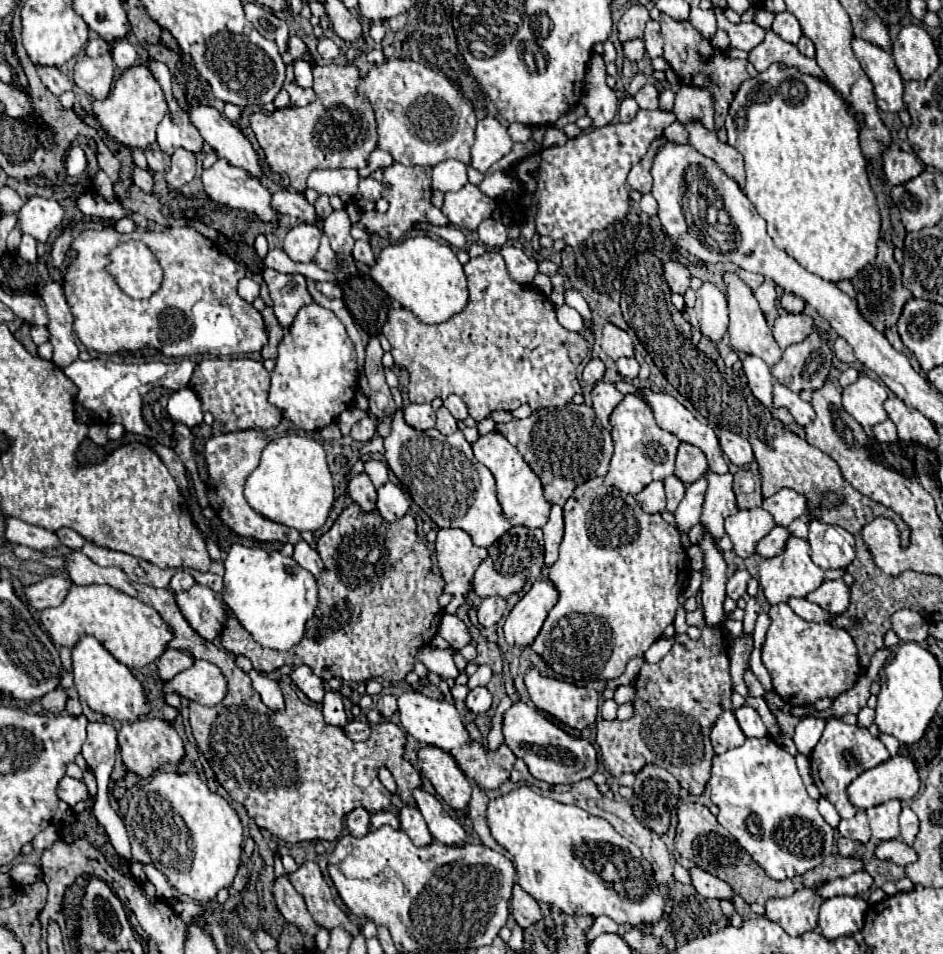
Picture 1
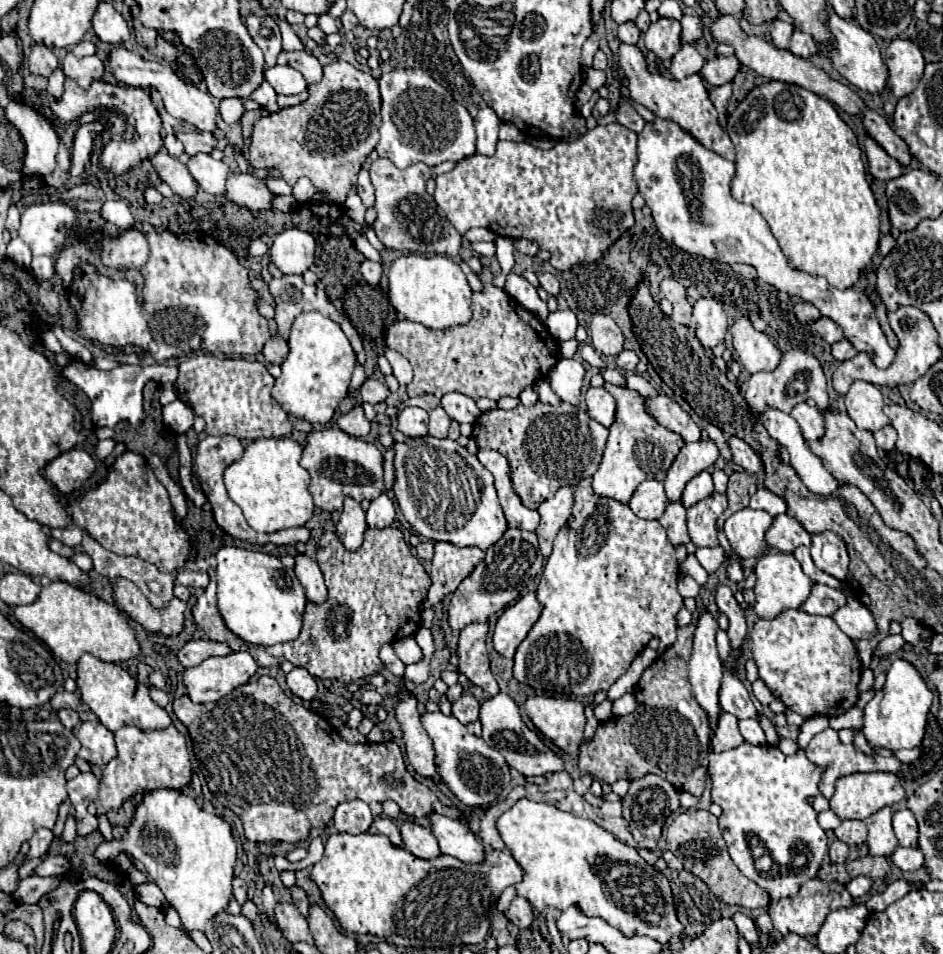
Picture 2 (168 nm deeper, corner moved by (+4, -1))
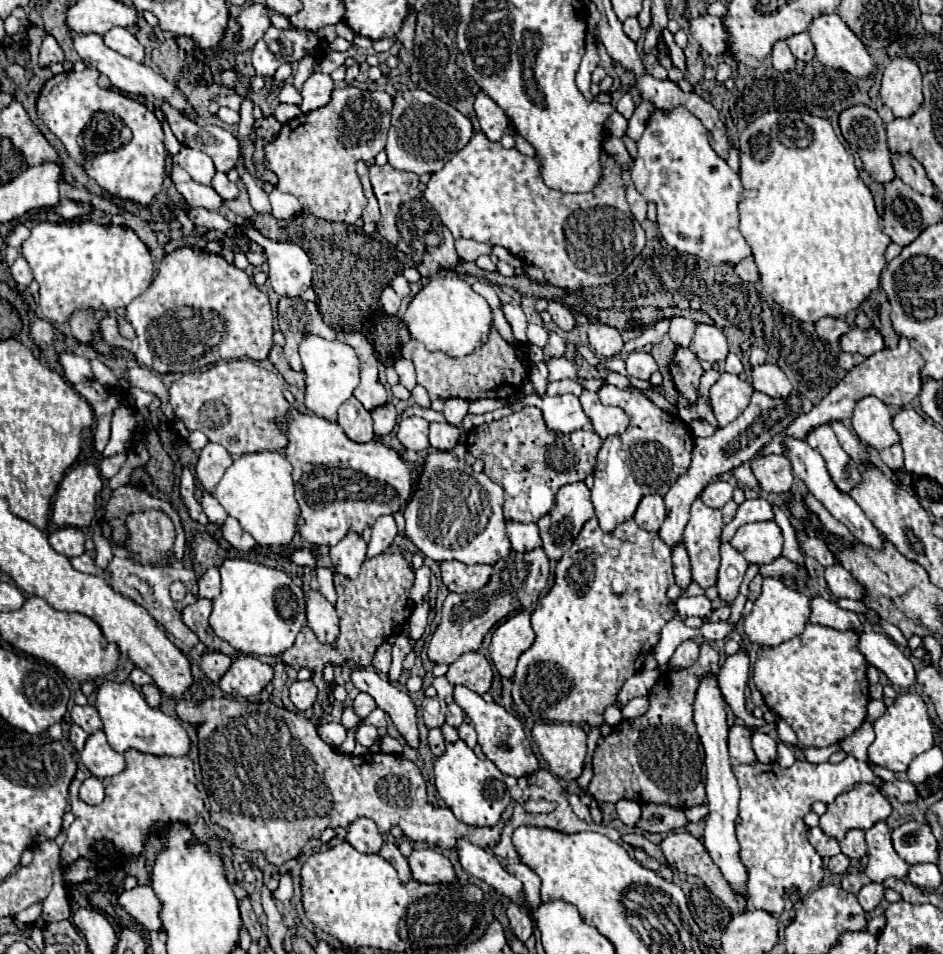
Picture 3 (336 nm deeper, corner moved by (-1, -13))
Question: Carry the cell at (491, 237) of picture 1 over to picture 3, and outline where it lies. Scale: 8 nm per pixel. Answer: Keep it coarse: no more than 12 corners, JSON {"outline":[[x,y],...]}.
{"outline":[[457,240],[457,254],[465,262],[475,262],[481,254],[491,254],[489,244]]}

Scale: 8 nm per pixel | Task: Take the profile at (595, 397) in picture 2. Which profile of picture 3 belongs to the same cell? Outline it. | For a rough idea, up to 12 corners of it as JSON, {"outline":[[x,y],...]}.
{"outline":[[595,392],[579,396],[593,430],[615,436],[627,430],[621,408],[603,406]]}

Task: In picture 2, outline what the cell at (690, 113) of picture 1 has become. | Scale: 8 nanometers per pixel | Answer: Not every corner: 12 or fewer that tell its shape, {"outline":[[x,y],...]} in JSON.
{"outline":[[730,82],[714,88],[710,100],[720,112],[720,124],[726,128],[726,106],[732,96]]}

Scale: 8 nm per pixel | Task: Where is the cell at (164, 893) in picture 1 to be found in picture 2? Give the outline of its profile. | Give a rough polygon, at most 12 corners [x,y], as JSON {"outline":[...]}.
{"outline":[[98,720],[78,730],[78,756],[104,766],[116,756],[112,732]]}

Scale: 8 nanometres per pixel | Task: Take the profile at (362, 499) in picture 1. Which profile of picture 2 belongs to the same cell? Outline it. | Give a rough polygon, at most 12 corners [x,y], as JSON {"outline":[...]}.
{"outline":[[344,500],[336,534],[350,552],[362,546],[364,510]]}

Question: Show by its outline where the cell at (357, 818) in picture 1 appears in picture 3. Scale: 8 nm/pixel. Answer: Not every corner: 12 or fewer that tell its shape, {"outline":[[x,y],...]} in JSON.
{"outline":[[357,818],[345,838],[359,852],[379,852],[383,838],[369,818]]}

